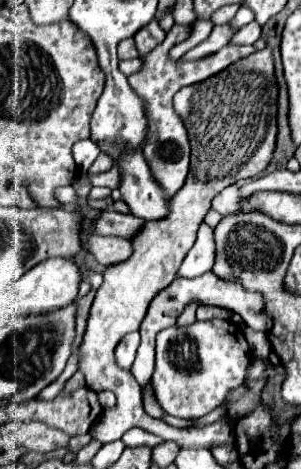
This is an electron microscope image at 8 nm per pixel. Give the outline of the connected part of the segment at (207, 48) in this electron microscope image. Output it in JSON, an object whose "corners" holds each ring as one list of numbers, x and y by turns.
{"corners":[[230,24,214,26,209,37,185,53,180,60,196,60,219,51,230,42,236,31]]}

